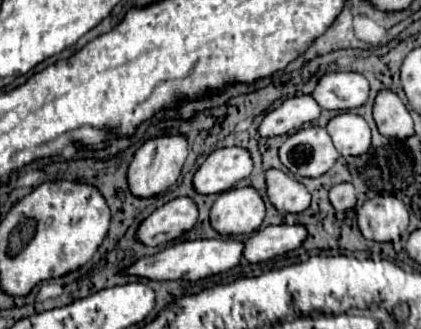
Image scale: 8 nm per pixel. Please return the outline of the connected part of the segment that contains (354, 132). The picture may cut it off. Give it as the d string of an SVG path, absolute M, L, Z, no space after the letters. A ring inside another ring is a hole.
M340 113L326 125L334 147L340 155L364 155L370 149L372 137L368 123L356 113Z

